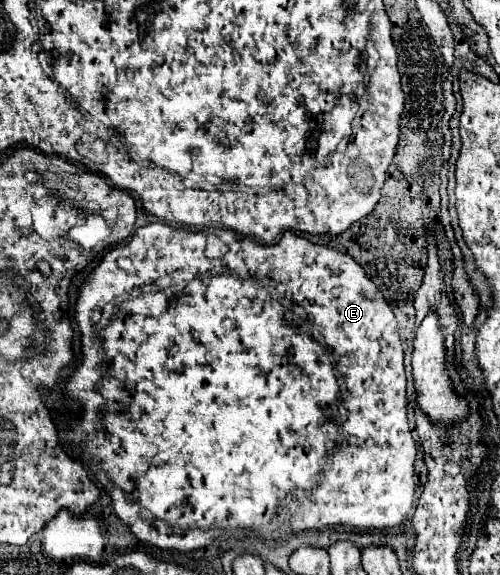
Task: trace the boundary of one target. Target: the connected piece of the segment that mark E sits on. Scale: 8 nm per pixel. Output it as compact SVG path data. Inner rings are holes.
M156 222L156 224L148 224L148 226L142 226L142 228L138 228L138 230L136 230L136 234L134 234L134 236L132 236L132 240L130 240L130 242L128 242L128 244L126 244L126 246L118 246L118 248L114 248L114 250L110 250L110 252L108 252L108 254L106 254L106 256L104 256L104 258L102 258L102 262L100 262L100 266L98 266L98 268L96 268L96 270L92 270L92 274L90 274L90 276L88 276L88 278L86 278L86 282L84 282L84 286L82 286L82 288L80 288L80 292L78 292L78 302L76 302L76 318L78 318L78 324L80 324L80 328L82 328L82 344L84 344L84 348L82 348L82 352L84 352L84 358L82 358L82 364L80 364L80 366L78 366L78 368L76 368L76 372L74 372L74 374L72 374L72 376L70 376L70 380L68 380L68 384L66 384L66 394L68 394L68 396L70 396L70 400L68 400L68 402L66 402L66 406L68 406L68 408L70 408L70 406L72 406L72 402L74 402L74 404L78 404L78 406L80 406L80 408L82 408L82 416L80 416L80 418L78 418L78 420L66 420L66 424L68 424L68 430L66 430L66 440L68 440L68 442L70 442L70 444L72 444L72 442L74 442L74 444L76 444L76 446L80 446L80 444L82 444L82 442L84 442L84 440L86 440L86 438L88 438L88 436L90 436L90 438L88 438L88 442L86 442L86 448L88 448L88 450L90 450L90 454L92 454L92 460L96 460L96 462L100 462L100 464L102 464L102 470L104 470L104 472L106 472L106 474L108 474L108 476L110 476L110 480L112 480L112 482L114 482L114 484L116 484L116 486L120 486L120 488L122 488L122 490L123 490L123 492L120 492L120 490L116 490L116 492L114 492L114 488L116 488L116 486L112 486L112 484L106 484L106 478L102 478L102 482L104 482L104 488L106 488L106 490L110 490L110 494L114 494L114 496L111 496L111 498L112 498L112 502L114 502L114 503L112 503L112 506L113 506L113 511L114 511L114 513L115 513L115 514L116 514L116 516L118 516L118 518L120 518L120 519L121 519L121 520L122 520L122 521L123 521L123 522L124 522L124 523L126 523L126 524L128 524L128 525L129 525L129 526L131 526L131 527L130 527L130 529L131 529L131 531L132 531L132 533L133 533L133 534L134 534L134 535L135 535L135 536L136 536L136 537L137 537L137 539L138 539L138 540L139 540L139 541L141 541L141 542L147 542L147 543L150 543L150 544L156 544L156 546L160 546L160 548L176 548L176 550L182 550L182 552L188 552L188 550L194 550L194 548L202 548L202 546L206 546L206 544L210 544L210 542L212 542L212 540L214 540L214 539L215 539L215 538L217 538L217 537L218 537L218 536L219 536L219 535L220 535L220 530L219 530L219 529L217 529L217 528L214 528L214 527L210 527L210 526L218 526L218 528L228 528L228 526L240 526L240 528L252 528L252 530L254 530L254 537L255 537L255 538L262 538L262 539L268 539L268 540L278 540L278 539L274 539L274 538L279 538L279 537L283 537L283 533L281 533L281 531L282 531L282 530L281 530L281 528L286 528L286 532L288 532L288 534L289 534L289 533L290 533L290 532L302 532L302 531L306 531L306 530L316 530L316 529L324 529L324 526L326 526L326 528L332 528L332 526L336 526L336 524L346 524L346 526L350 526L350 528L354 528L354 530L360 530L360 532L362 532L362 530L372 530L372 528L378 528L378 530L382 530L382 528L392 528L392 526L396 526L396 524L400 524L400 522L402 522L402 520L404 520L404 518L406 518L406 514L408 514L408 512L410 512L410 508L412 508L412 502L414 502L414 478L412 478L412 474L414 474L414 458L416 458L416 452L418 452L418 450L416 450L416 442L414 442L414 438L412 438L412 432L410 432L410 428L408 428L408 416L406 416L406 414L408 414L408 408L406 408L406 406L408 406L408 402L406 402L406 384L407 384L407 376L406 376L406 373L405 373L405 366L404 366L404 349L403 349L403 347L402 347L402 344L400 344L400 336L398 336L398 330L396 330L396 318L394 318L394 314L392 314L392 308L390 308L390 306L388 306L388 302L386 302L386 300L384 300L384 296L382 296L382 292L380 292L380 290L378 290L378 286L376 286L376 284L374 284L374 282L372 282L372 280L370 280L370 278L368 278L368 276L366 276L366 272L364 272L364 270L362 270L362 266L360 266L360 264L358 264L358 262L356 262L356 260L354 260L354 258L350 258L350 256L348 256L348 254L342 254L342 252L338 252L338 250L332 250L332 248L326 248L326 246L318 246L318 244L312 244L312 242L308 242L308 240L306 240L306 238L302 238L302 236L296 236L296 234L292 234L292 232L284 232L284 234L282 234L282 238L280 238L280 242L276 242L276 244L258 244L258 242L254 242L254 240L250 240L250 238L247 238L247 237L240 237L240 240L236 240L236 239L237 239L237 235L236 235L236 234L235 234L235 233L234 233L234 232L232 232L232 231L229 231L229 230L223 230L223 229L221 229L221 228L208 228L208 229L207 229L207 230L205 230L205 231L202 231L202 232L198 232L198 234L194 234L194 232L184 232L184 230L180 230L180 228L172 228L172 226L168 226L168 224L162 224L162 222ZM209 234L215 234L215 235L217 235L217 236L219 236L219 237L221 237L221 239L224 239L224 241L226 241L226 243L228 243L228 244L230 244L230 243L231 243L231 242L232 242L232 241L233 241L233 240L234 240L234 244L236 244L236 256L240 256L240 258L242 258L242 262L244 262L244 264L246 264L246 268L248 268L248 272L252 272L252 276L254 276L254 279L255 279L255 280L256 280L256 281L257 281L257 282L254 282L254 280L250 280L250 282L242 282L242 280L240 280L240 278L238 278L238 276L236 276L236 274L220 274L220 276L214 276L214 278L206 278L206 280L192 280L192 282L180 282L180 284L172 284L172 286L170 286L170 288L166 288L166 290L160 290L160 292L156 292L156 294L140 294L140 296L136 296L136 298L130 298L130 300L128 300L128 302L126 302L126 304L124 304L124 306L122 306L122 308L120 308L120 312L118 312L118 314L116 314L116 316L114 316L114 318L112 318L112 324L110 324L110 326L108 326L108 328L104 328L104 330L102 330L102 332L100 332L100 338L102 338L102 334L114 334L114 336L112 336L112 338L108 338L108 336L104 336L104 338L102 338L102 342L104 342L104 354L106 354L106 378L104 378L104 380L102 380L102 384L100 384L100 392L102 392L102 394L104 394L104 398L106 398L106 404L104 404L104 400L102 400L102 394L100 394L100 392L98 392L98 388L96 388L96 386L98 386L98 382L100 382L100 378L102 378L102 376L104 376L104 372L102 372L102 366L104 366L104 360L102 360L102 350L100 350L100 348L102 348L102 344L100 344L100 342L96 342L96 340L94 340L94 326L96 326L96 324L98 324L98 322L100 322L100 316L102 316L102 308L104 308L104 304L108 304L108 302L112 302L112 300L114 300L114 298L116 298L116 296L120 296L120 294L124 294L124 292L128 292L128 290L132 290L132 288L136 288L136 286L146 286L146 284L152 284L152 282L156 282L156 280L158 280L158 278L160 278L160 276L162 276L162 274L168 274L168 272L176 272L176 270L190 270L190 252L196 252L196 248L198 248L198 250L200 250L200 248L204 248L204 246L206 246L206 243L207 243L207 236L208 236L208 235L209 235ZM260 285L261 285L261 286L262 286L262 287L268 287L268 286L274 286L274 288L276 288L276 292L278 292L278 294L284 294L284 296L286 296L286 298L290 298L290 300L294 300L294 302L296 302L296 304L300 304L300 306L304 306L304 310L306 310L306 312L308 312L308 316L310 316L310 318L312 318L312 320L314 320L314 324L315 324L315 335L312 335L312 336L310 336L310 328L306 328L306 326L304 326L304 324L290 324L290 322L288 322L288 320L286 320L286 308L284 308L284 306L282 306L282 304L280 304L280 302L278 302L278 300L274 300L274 298L272 298L272 294L270 294L270 292L268 292L268 288L260 288ZM326 348L327 348L327 349L329 349L329 350L330 350L330 352L331 352L331 355L332 355L332 357L333 357L333 358L334 358L334 359L336 359L336 360L334 360L334 361L336 361L336 362L334 362L334 364L332 364L332 360L330 360L330 356L326 356ZM102 406L104 406L104 422L102 422L102 428L100 428L100 430L96 430L96 428L98 428L98 426L100 426L100 420L102 420L102 416L100 416L100 412L102 412L102 410L100 410L100 408L102 408Z

